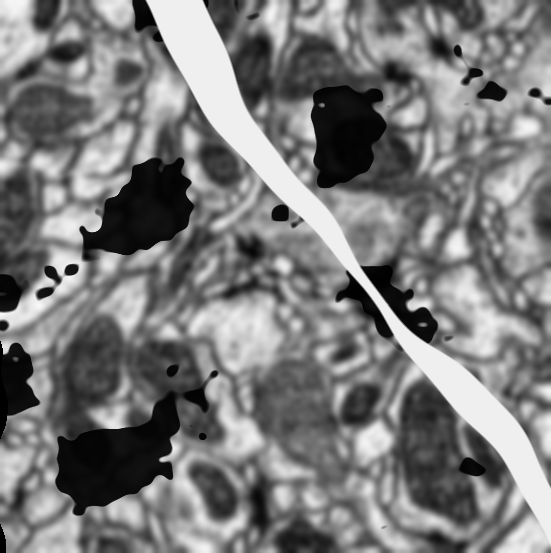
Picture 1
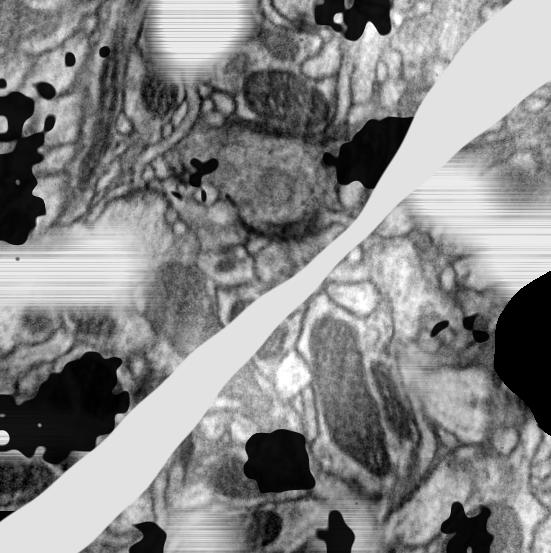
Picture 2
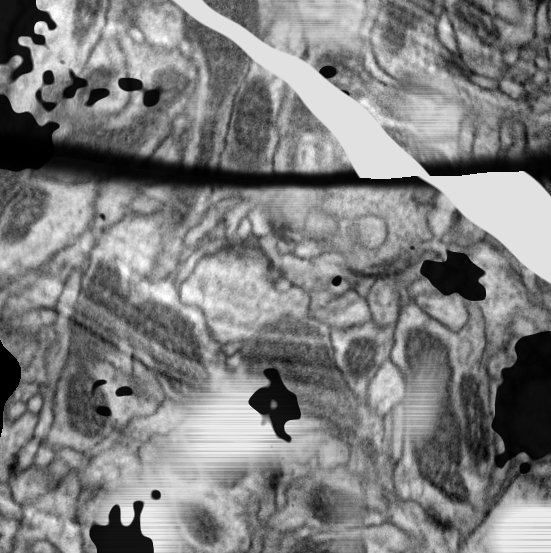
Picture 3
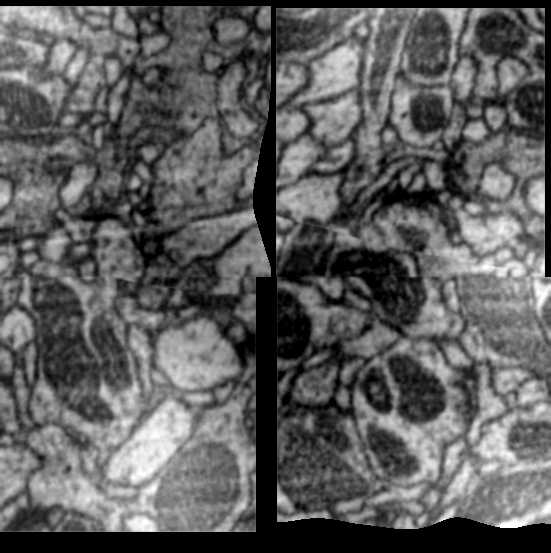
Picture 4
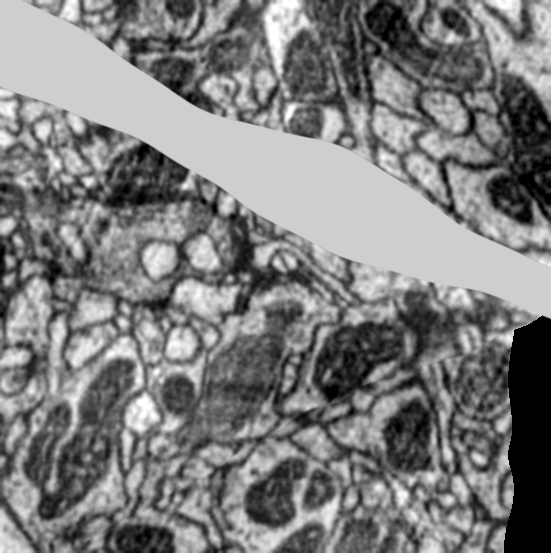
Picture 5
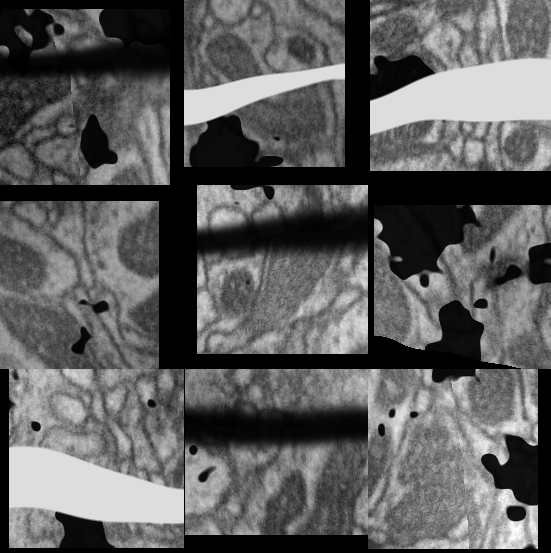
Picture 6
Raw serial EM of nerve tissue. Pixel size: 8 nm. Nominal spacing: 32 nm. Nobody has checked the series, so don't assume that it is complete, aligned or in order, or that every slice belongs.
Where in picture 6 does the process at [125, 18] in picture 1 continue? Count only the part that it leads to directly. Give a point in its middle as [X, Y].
[226, 2]

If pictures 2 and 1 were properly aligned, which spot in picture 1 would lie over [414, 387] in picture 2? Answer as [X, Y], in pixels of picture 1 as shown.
[533, 425]

